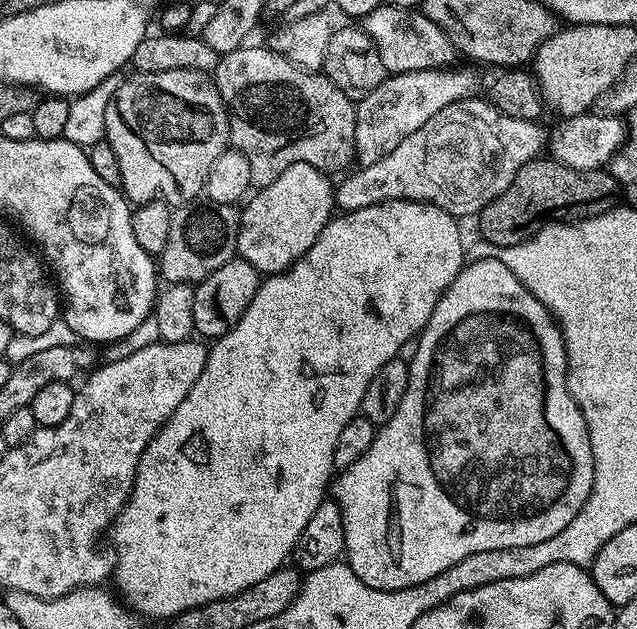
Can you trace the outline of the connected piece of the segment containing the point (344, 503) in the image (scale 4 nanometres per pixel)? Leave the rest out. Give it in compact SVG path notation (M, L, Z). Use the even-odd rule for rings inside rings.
M483 258L477 262L465 264L458 272L458 276L454 276L450 288L446 288L446 292L438 300L436 312L430 316L427 327L420 331L415 346L416 351L413 352L412 358L410 357L408 362L406 396L402 396L402 404L398 404L398 412L394 412L394 416L390 416L387 424L377 429L374 436L374 444L370 444L370 448L366 448L366 453L358 460L354 460L354 464L350 464L350 468L339 471L334 478L334 501L340 505L342 528L344 529L346 564L354 572L354 576L358 576L358 580L362 580L362 584L366 584L370 588L378 588L379 590L401 590L402 588L410 588L414 584L422 584L426 580L438 576L438 572L446 572L446 568L458 564L458 560L466 560L466 556L474 556L474 552L494 552L502 548L526 548L530 544L542 544L542 540L550 540L550 536L558 536L558 532L562 532L562 528L566 528L566 524L570 524L570 520L574 520L574 516L578 516L578 512L584 507L586 500L590 496L592 485L594 484L594 456L590 448L588 425L578 408L578 404L574 400L574 396L570 396L568 391L568 361L566 360L564 337L560 334L560 328L556 319L522 285L518 280L518 276L514 276L514 272L510 272L510 268L506 268L506 264L502 264L502 260Z

